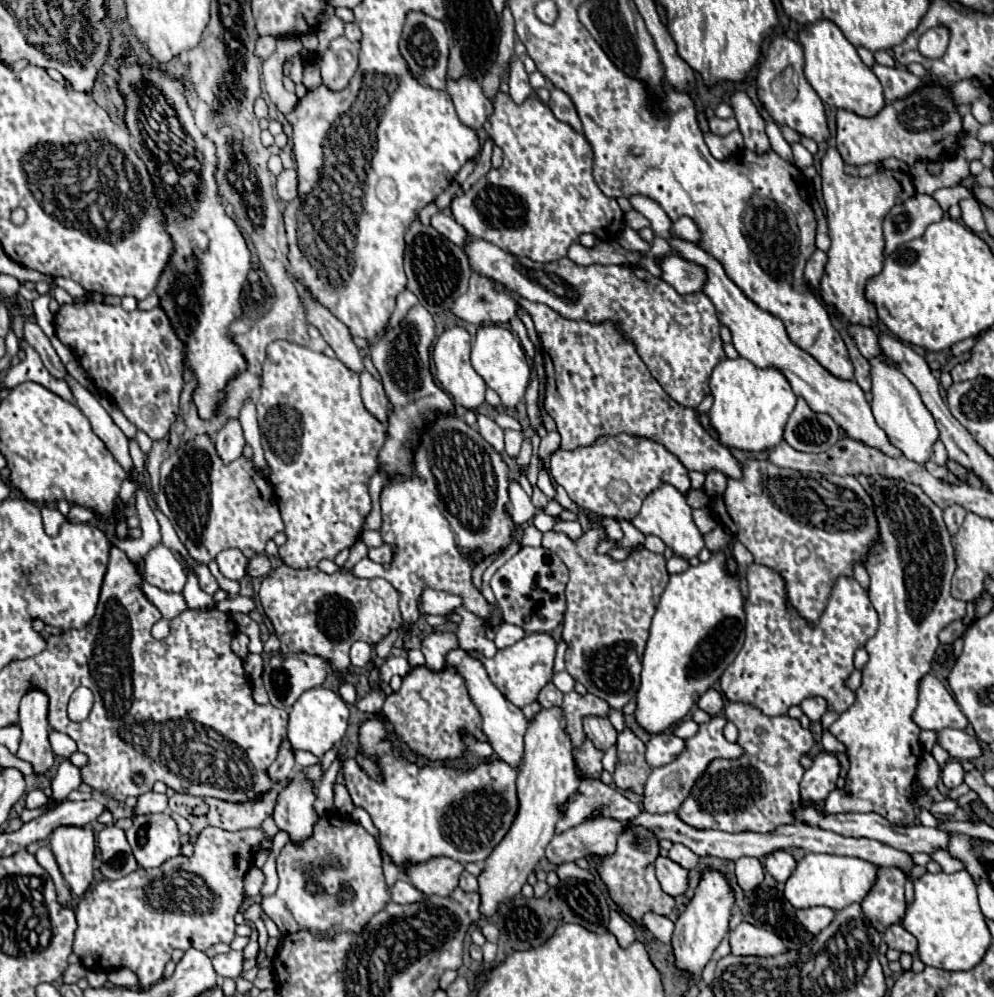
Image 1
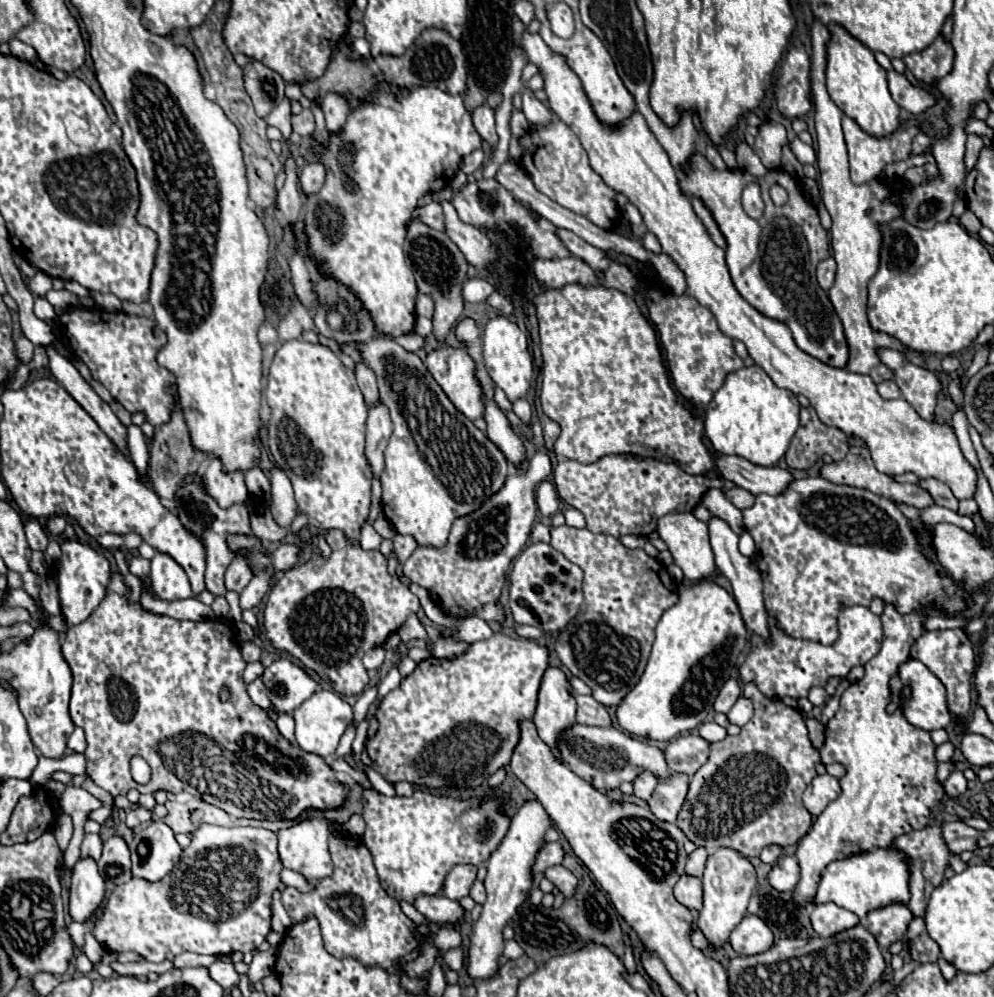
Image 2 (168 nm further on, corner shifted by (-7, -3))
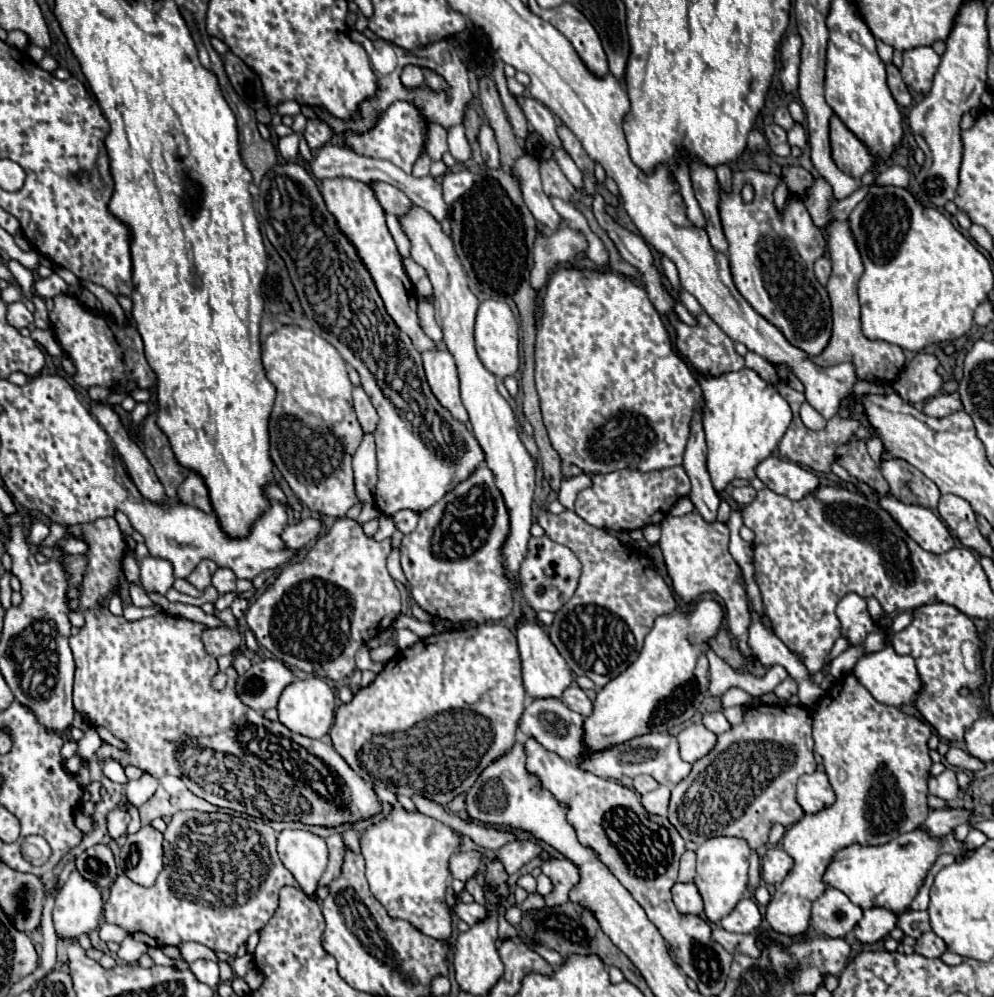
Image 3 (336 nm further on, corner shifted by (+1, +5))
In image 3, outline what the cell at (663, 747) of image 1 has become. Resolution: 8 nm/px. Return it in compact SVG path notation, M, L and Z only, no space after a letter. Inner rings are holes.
M688 725L686 729L682 729L678 735L678 749L680 749L680 757L688 763L698 761L700 757L704 757L716 741L716 735L712 731L708 731L704 725Z

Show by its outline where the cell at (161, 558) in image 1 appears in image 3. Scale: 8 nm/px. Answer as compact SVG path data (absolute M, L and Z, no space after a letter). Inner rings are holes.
M148 555L140 561L140 579L144 591L156 591L160 595L166 595L176 577L170 561L162 561L158 557Z

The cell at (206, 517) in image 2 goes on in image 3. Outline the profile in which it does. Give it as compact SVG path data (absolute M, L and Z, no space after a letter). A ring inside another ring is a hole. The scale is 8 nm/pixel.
M204 559L204 561L200 561L200 563L196 565L194 573L190 573L188 581L190 581L196 589L204 591L204 589L210 585L210 579L212 579L212 575L214 575L214 571L216 571L216 569L218 569L218 565L216 565L214 561Z

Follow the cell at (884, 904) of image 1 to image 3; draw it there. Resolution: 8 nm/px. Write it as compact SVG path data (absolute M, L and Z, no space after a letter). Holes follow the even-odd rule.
M872 907L864 911L862 921L856 925L854 935L860 943L876 943L880 939L886 939L888 933L896 927L896 913L884 907Z

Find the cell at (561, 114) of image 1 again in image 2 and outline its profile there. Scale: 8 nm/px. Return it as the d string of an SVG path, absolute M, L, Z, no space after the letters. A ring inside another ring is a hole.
M512 15L512 37L514 45L524 49L528 63L534 63L544 77L544 91L550 109L578 135L588 153L590 167L606 185L626 195L628 201L638 207L646 229L656 235L662 251L670 255L684 273L688 295L714 313L722 333L742 341L754 363L760 365L778 387L806 395L824 425L838 427L846 435L864 439L880 473L902 475L910 471L918 477L934 477L946 483L956 499L972 499L976 491L976 469L960 451L958 437L950 425L922 421L914 407L902 397L890 401L882 399L870 375L836 369L810 357L798 349L784 323L758 313L746 299L742 299L730 279L724 249L712 241L706 227L694 213L690 197L682 193L678 185L676 169L672 169L666 151L658 145L644 117L634 111L618 125L604 125L596 117L582 81L570 65L566 65L566 59L560 53L554 53L542 41L540 33L530 33L516 15Z

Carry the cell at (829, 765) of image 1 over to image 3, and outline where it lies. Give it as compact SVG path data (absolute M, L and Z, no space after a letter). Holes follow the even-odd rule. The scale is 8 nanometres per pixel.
M814 771L798 779L798 803L806 813L814 813L834 803L834 791L824 771Z

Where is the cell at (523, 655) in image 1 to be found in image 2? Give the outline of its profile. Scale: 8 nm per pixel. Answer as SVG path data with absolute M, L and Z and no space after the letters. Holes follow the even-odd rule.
M502 633L472 643L460 657L430 657L420 661L416 669L404 677L402 683L378 705L378 731L364 743L376 771L390 785L408 781L416 787L426 789L480 787L494 771L508 767L510 753L514 751L514 745L518 745L520 721L532 719L534 715L540 679L548 667L548 661L550 659L546 647L520 637L512 639Z

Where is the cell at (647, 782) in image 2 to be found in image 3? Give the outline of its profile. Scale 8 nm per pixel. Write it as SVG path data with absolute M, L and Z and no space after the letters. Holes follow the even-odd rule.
M638 775L638 777L634 777L634 789L638 791L638 793L648 793L648 791L652 791L652 789L656 789L658 787L658 783L650 777L650 775Z

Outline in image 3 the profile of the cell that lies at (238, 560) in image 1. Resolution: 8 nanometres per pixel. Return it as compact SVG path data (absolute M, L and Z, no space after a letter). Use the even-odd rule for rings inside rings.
M220 567L214 577L212 577L212 585L218 589L218 593L230 593L236 589L236 575L232 569Z

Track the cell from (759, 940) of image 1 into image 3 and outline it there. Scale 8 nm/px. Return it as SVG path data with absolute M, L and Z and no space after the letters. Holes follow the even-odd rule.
M742 899L730 915L726 915L720 925L730 933L752 933L758 931L762 915L752 899Z

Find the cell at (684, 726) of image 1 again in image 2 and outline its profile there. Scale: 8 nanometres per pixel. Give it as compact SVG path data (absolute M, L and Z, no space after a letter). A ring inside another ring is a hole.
M706 721L706 723L702 723L702 725L698 727L698 733L700 733L706 741L710 741L710 743L714 743L714 741L722 741L722 739L728 735L726 729L720 727L720 725L714 723L714 721Z

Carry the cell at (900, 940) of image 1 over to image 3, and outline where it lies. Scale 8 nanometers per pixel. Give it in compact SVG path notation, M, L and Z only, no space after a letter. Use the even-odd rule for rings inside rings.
M928 931L928 933L922 933L916 939L914 951L918 955L924 955L924 957L940 957L946 951L946 943L938 935L934 935L932 931Z

